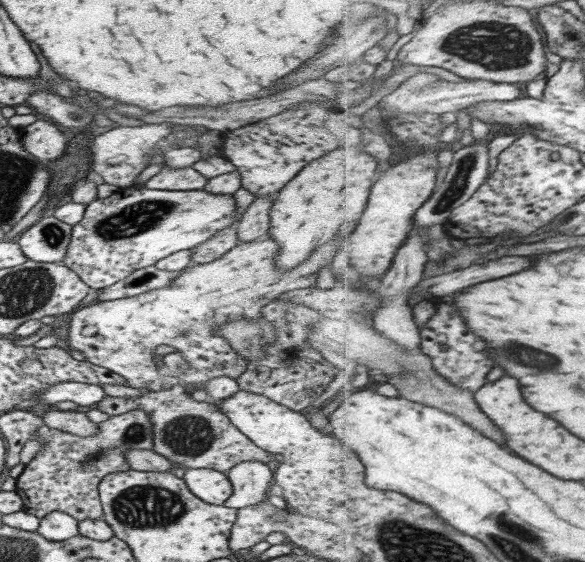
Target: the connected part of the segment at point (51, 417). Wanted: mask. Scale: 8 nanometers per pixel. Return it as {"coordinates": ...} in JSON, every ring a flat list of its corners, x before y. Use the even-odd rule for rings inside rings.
{"coordinates":[[46,411,42,424,53,430,74,434,75,436,93,436,98,433,98,426,93,424,85,413,78,411]]}

